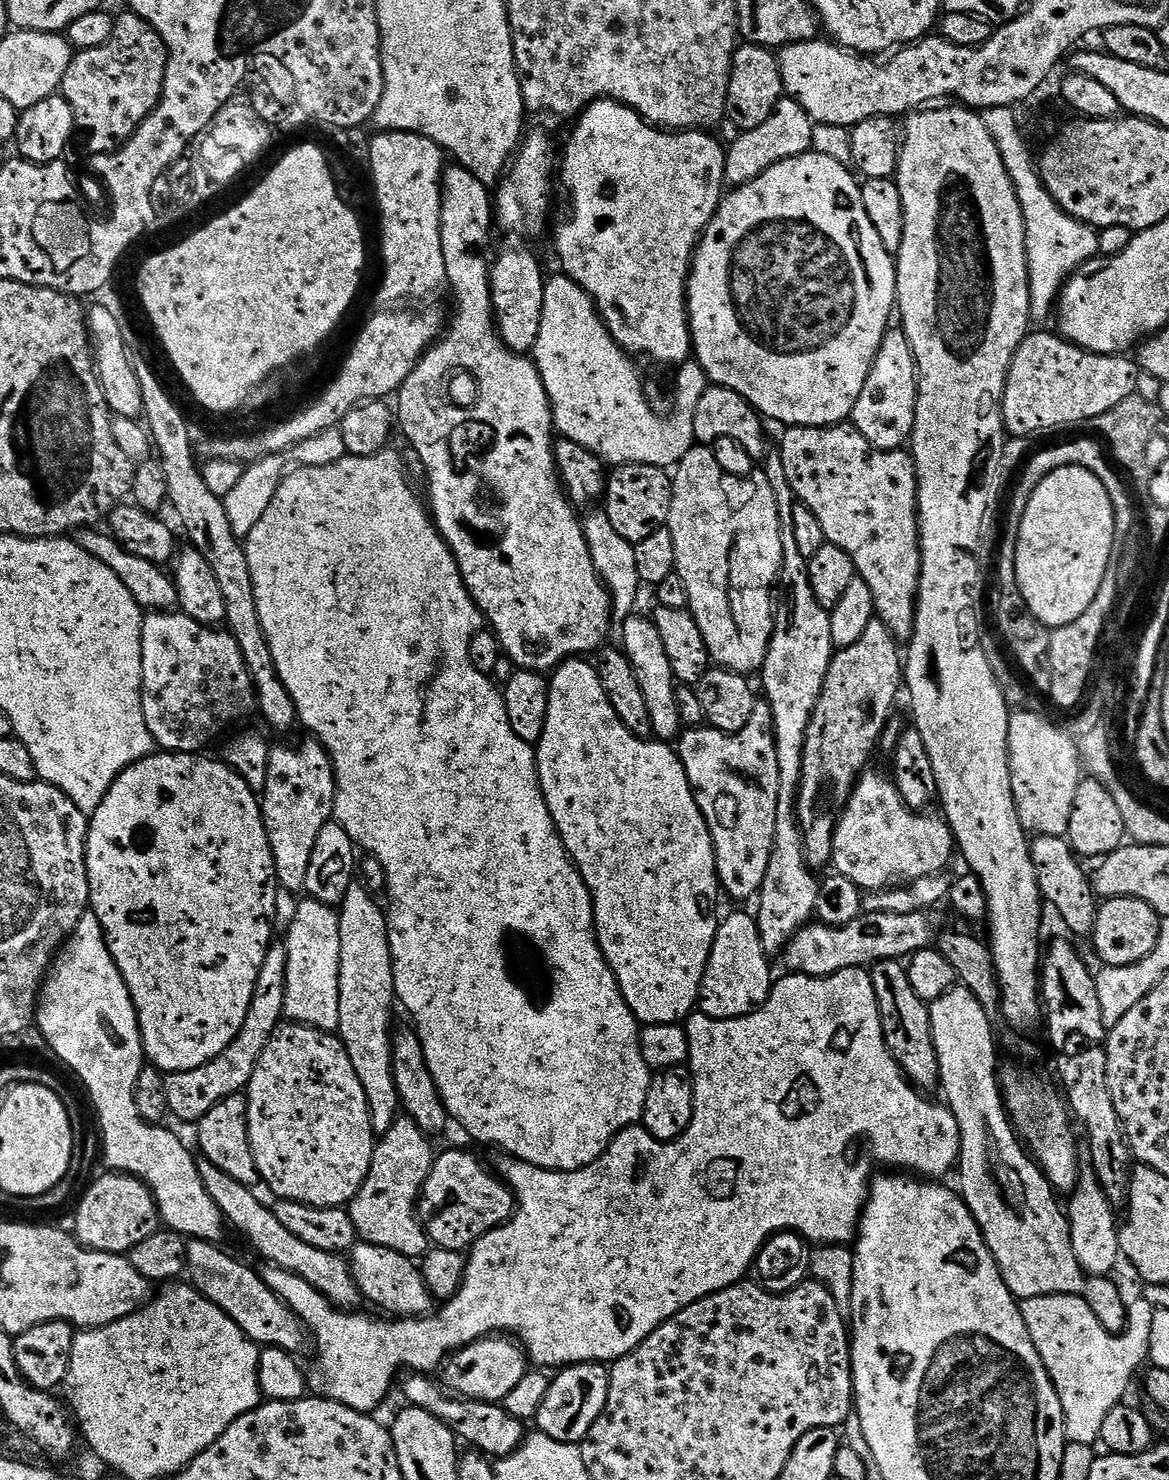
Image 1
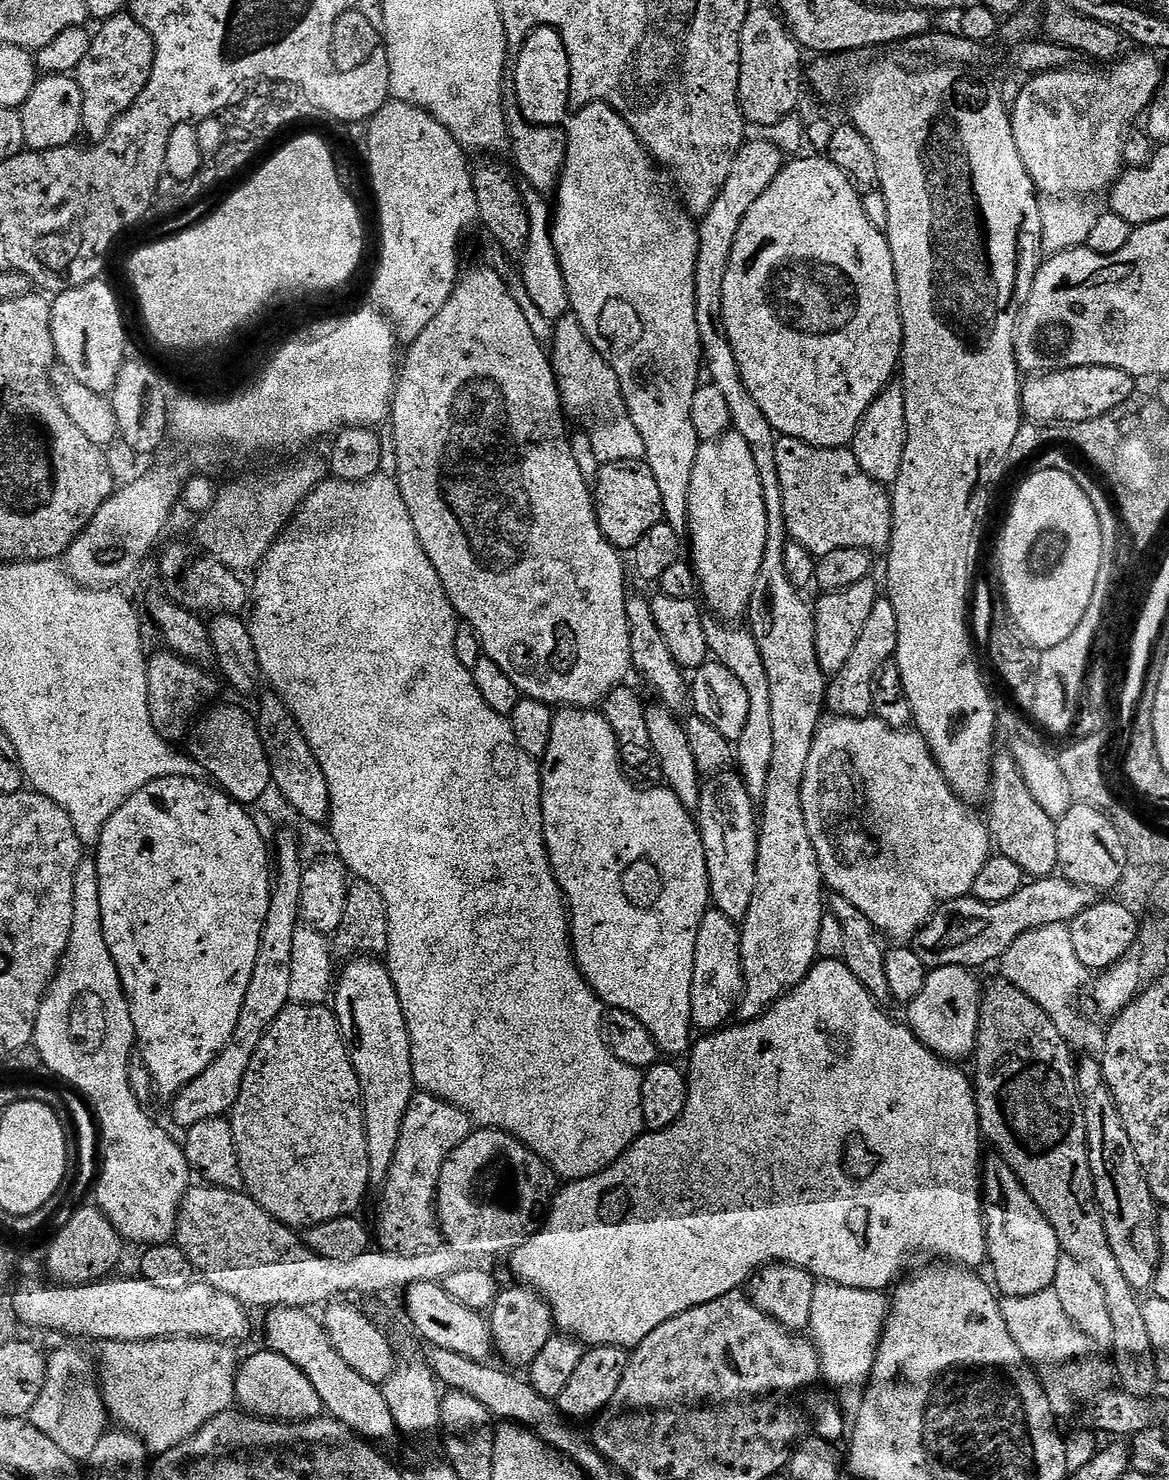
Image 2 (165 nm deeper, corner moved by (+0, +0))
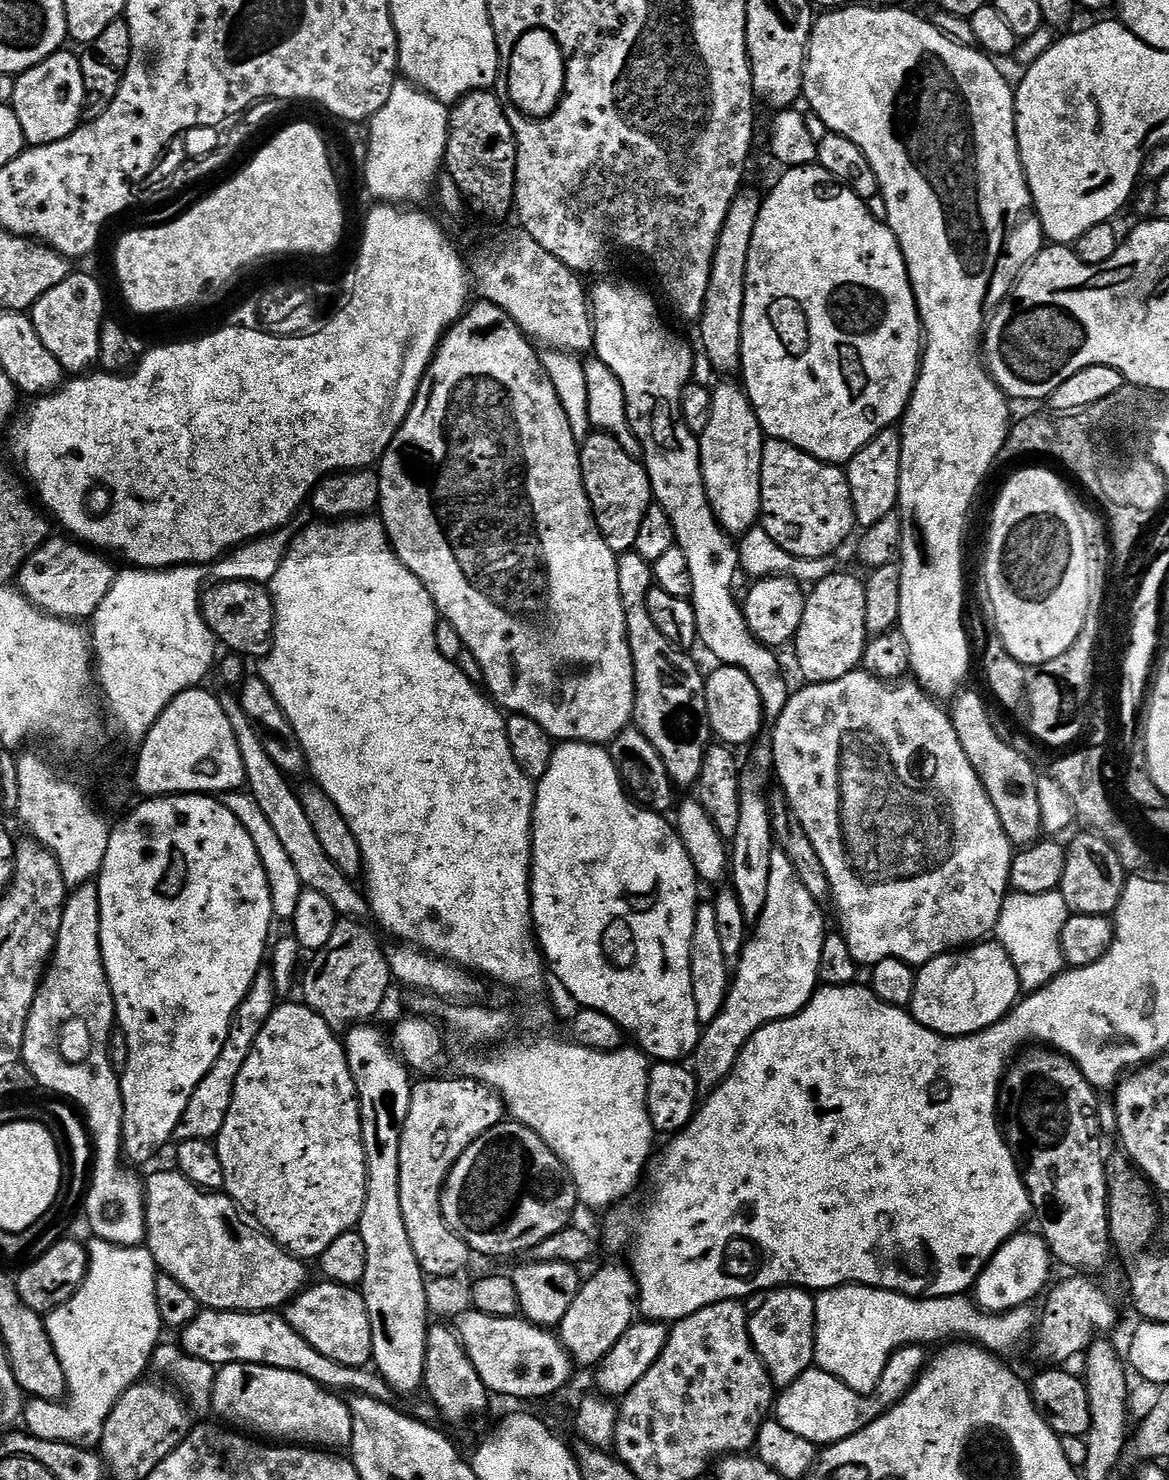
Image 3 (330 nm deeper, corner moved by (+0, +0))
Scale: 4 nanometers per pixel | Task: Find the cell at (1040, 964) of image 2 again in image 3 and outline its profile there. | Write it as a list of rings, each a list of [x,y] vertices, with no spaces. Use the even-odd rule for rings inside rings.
[[[1059,890],[1046,894],[1009,891],[1007,898],[1002,902],[994,936],[1006,950],[1006,954],[1010,954],[1010,962],[1014,962],[1018,982],[1025,993],[1036,992],[1065,971],[1062,930],[1069,915],[1066,898]]]

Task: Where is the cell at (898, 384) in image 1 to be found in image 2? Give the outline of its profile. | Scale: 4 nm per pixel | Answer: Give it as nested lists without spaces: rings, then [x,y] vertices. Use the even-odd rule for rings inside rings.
[[[893,382],[882,390],[882,394],[878,394],[878,398],[866,410],[856,427],[850,447],[854,458],[858,458],[858,466],[862,466],[870,479],[885,486],[892,486],[902,470],[902,454],[906,450],[907,441],[904,386],[903,383]]]

